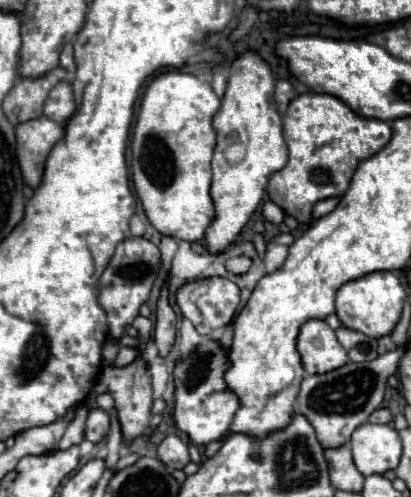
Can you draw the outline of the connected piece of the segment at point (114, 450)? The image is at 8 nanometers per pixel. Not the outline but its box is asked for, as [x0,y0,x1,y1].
[105,416,123,472]

